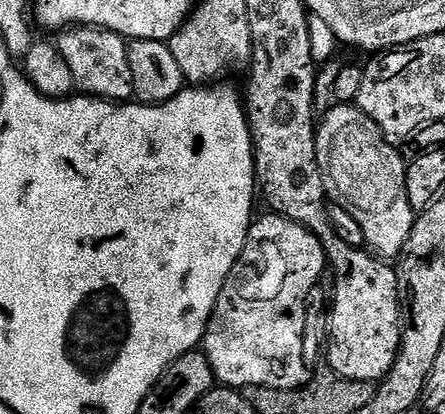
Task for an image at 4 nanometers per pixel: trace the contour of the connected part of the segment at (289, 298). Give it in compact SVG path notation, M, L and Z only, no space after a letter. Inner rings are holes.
M277 214L259 215L248 230L244 250L232 266L232 274L216 298L212 318L202 336L201 351L205 352L219 385L235 390L248 386L272 387L288 390L305 387L312 377L312 368L306 365L306 328L302 325L302 307L310 291L318 284L328 261L322 240L304 226Z

